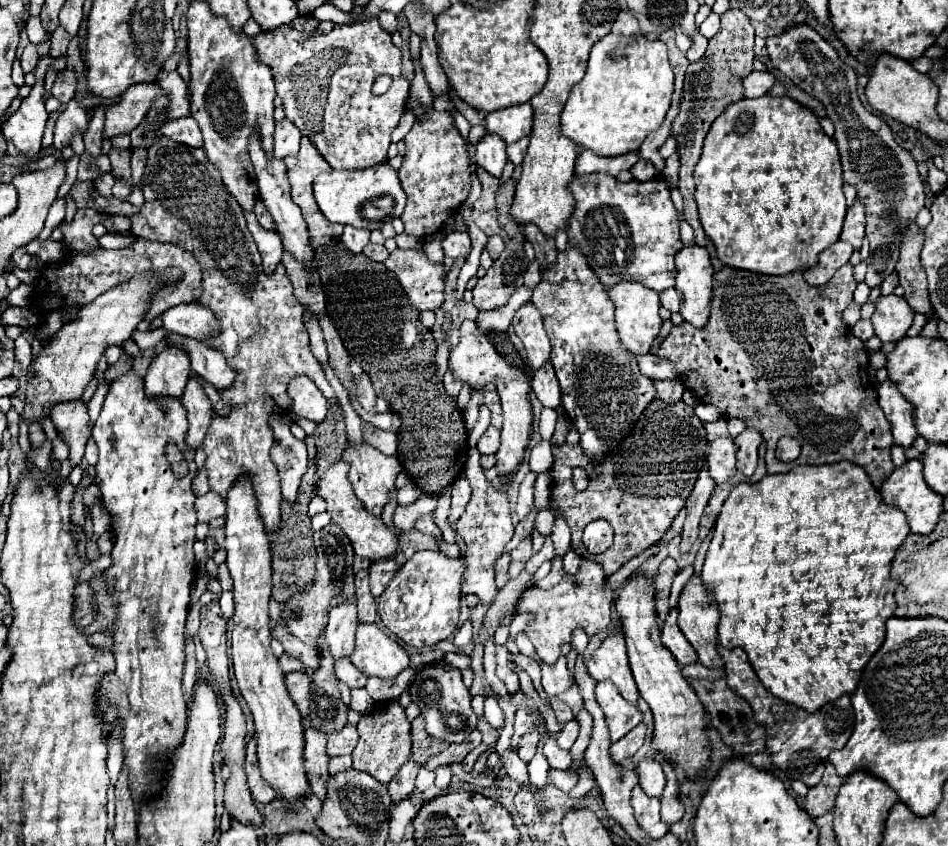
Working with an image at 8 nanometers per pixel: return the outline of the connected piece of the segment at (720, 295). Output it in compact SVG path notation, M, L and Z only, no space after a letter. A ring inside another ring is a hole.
M847 263L837 269L829 283L811 287L803 279L801 271L793 271L789 275L761 275L725 265L713 275L709 323L701 329L689 325L687 321L673 325L671 333L661 341L657 355L667 359L677 369L677 379L701 403L709 403L717 407L723 417L741 419L747 427L755 427L759 433L763 433L763 441L767 445L767 473L791 471L795 465L805 463L823 465L847 459L855 465L861 465L873 485L879 489L893 471L893 461L889 455L893 435L889 421L877 405L877 393L869 383L869 365L865 365L869 363L869 355L865 361L867 349L861 339L853 337L850 328L843 325L841 319L841 313L853 301L853 289L857 285L851 273L853 267ZM787 435L803 443L801 455L791 463L775 459L775 445Z

